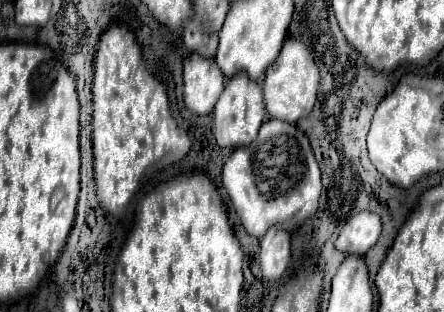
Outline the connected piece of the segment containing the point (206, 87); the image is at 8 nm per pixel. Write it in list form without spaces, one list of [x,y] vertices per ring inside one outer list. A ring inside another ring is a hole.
[[[192,53],[184,59],[184,103],[194,115],[210,115],[216,101],[224,89],[224,75],[218,71],[214,59],[202,59],[198,53]]]

